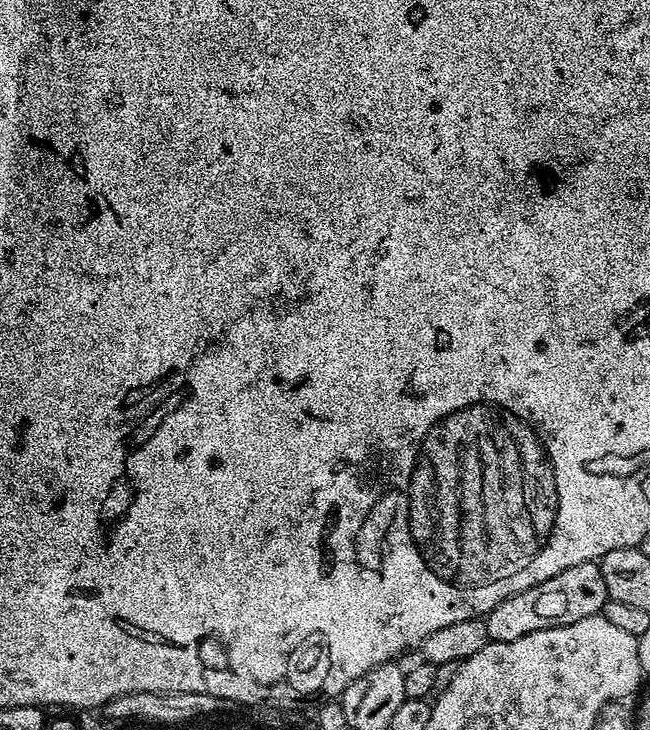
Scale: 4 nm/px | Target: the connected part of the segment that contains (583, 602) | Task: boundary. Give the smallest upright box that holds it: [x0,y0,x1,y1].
[484,562,608,642]

